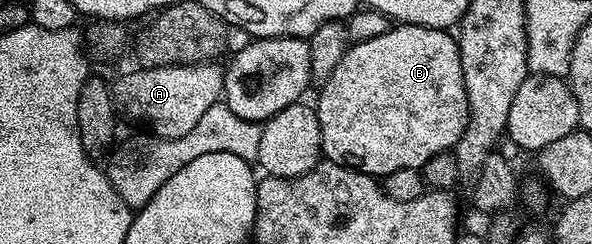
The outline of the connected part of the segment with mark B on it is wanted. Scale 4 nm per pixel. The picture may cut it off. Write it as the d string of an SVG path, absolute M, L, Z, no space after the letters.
M398 23L390 26L386 32L379 34L379 38L367 38L367 42L356 42L345 49L339 66L320 85L321 97L315 101L315 109L322 130L321 151L326 161L334 164L346 164L348 167L356 168L359 172L368 172L374 178L384 178L397 170L408 168L424 169L425 163L435 158L440 152L456 149L457 143L461 141L467 129L470 127L469 103L467 102L467 90L463 82L463 66L461 65L461 46L456 39L453 40L444 28L428 28L418 24Z

